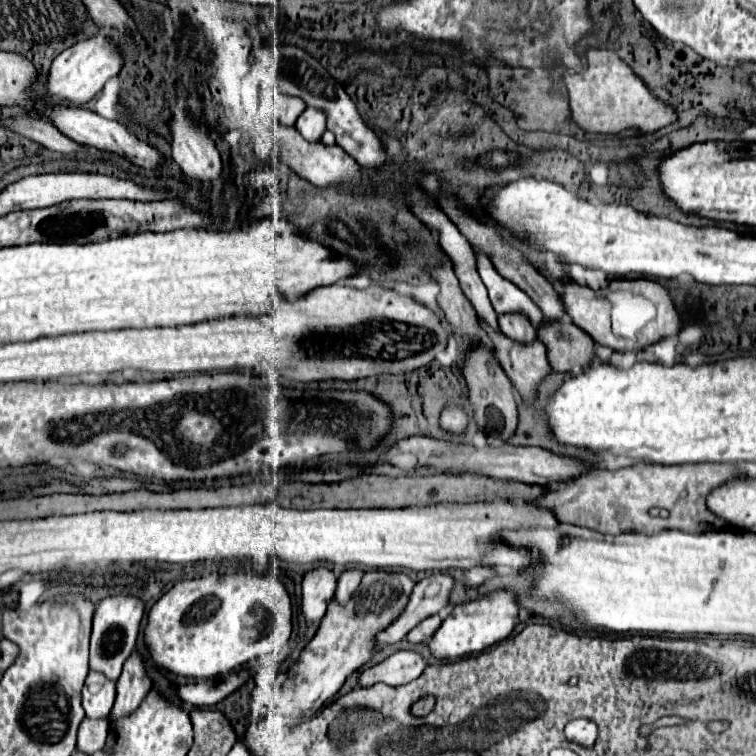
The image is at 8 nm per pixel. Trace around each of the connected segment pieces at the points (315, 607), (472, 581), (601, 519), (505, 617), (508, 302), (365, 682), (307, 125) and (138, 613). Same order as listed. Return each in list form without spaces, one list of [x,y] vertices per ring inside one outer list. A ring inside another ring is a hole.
[[[329,568],[309,570],[303,578],[303,616],[307,622],[321,620],[337,588],[337,574]]]
[[[491,566],[469,568],[469,570],[465,570],[465,582],[467,582],[467,586],[479,586],[481,582],[485,582],[487,578],[493,578],[495,574],[497,574],[497,570]]]
[[[635,464],[619,470],[593,468],[563,486],[553,486],[555,490],[547,492],[547,496],[535,504],[551,508],[559,520],[567,524],[593,528],[613,536],[621,532],[657,534],[665,528],[677,528],[681,532],[735,530],[727,520],[713,516],[705,504],[705,496],[713,488],[725,484],[725,480],[733,480],[733,476],[741,476],[741,470],[735,464]],[[651,508],[665,508],[671,516],[667,520],[653,518],[649,516]]]
[[[509,588],[495,590],[487,596],[455,606],[443,620],[441,628],[435,632],[433,640],[429,642],[429,648],[435,658],[463,658],[469,654],[479,654],[485,648],[509,638],[513,628],[517,626],[517,620],[519,620],[517,594]]]
[[[479,256],[477,270],[489,290],[489,298],[491,298],[491,304],[497,314],[513,314],[513,312],[523,314],[529,318],[529,322],[533,324],[535,330],[545,322],[543,312],[537,308],[537,304],[533,304],[533,300],[521,288],[517,288],[511,280],[503,278],[499,272],[495,272],[495,266],[491,264],[489,258]]]
[[[399,650],[387,660],[367,668],[359,676],[359,686],[373,686],[377,682],[389,684],[389,686],[403,686],[409,684],[411,680],[419,678],[421,672],[425,670],[427,660],[419,652],[411,650]]]
[[[307,106],[305,112],[295,122],[299,132],[307,140],[319,140],[321,134],[325,132],[325,124],[327,124],[327,112],[321,108],[315,108],[315,106]]]
[[[127,594],[107,596],[97,604],[97,610],[93,616],[93,634],[91,634],[91,658],[89,658],[91,670],[103,672],[111,680],[119,678],[123,662],[129,658],[137,642],[143,612],[145,612],[145,602],[137,596],[127,596]]]

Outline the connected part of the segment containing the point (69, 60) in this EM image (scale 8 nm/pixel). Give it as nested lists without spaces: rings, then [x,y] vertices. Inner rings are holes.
[[[93,36],[91,40],[81,40],[73,44],[73,48],[67,48],[53,60],[51,72],[49,72],[49,84],[47,84],[49,96],[55,102],[83,106],[97,92],[103,90],[109,78],[119,74],[121,66],[123,66],[123,54],[109,36]]]

